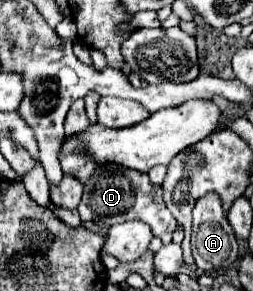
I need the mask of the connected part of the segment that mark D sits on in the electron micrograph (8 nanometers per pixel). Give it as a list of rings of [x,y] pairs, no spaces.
[[[98,164],[94,174],[84,182],[84,196],[78,206],[82,222],[88,220],[100,220],[108,226],[128,222],[128,220],[140,220],[152,228],[152,234],[158,236],[164,244],[172,242],[172,234],[176,230],[174,216],[166,208],[162,200],[162,188],[154,186],[148,178],[148,174],[142,174],[132,168],[124,168],[118,164]]]

